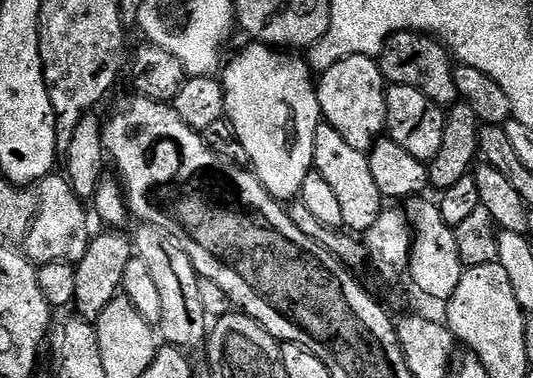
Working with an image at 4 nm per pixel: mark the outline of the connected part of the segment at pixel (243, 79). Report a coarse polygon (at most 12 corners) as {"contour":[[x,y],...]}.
{"contour":[[250,46],[223,71],[228,121],[259,178],[306,175],[309,63]]}

